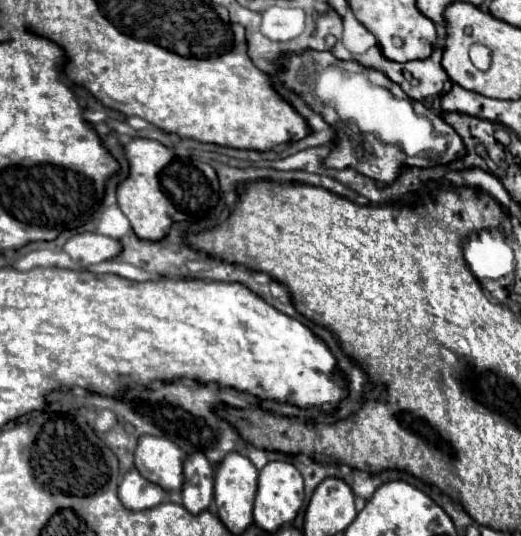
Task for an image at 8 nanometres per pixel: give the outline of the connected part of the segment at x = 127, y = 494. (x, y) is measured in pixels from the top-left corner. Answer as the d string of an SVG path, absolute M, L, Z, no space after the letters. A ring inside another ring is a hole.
M130 469L118 485L118 497L128 509L136 511L160 505L166 499L166 491L160 485L144 479L136 469Z

